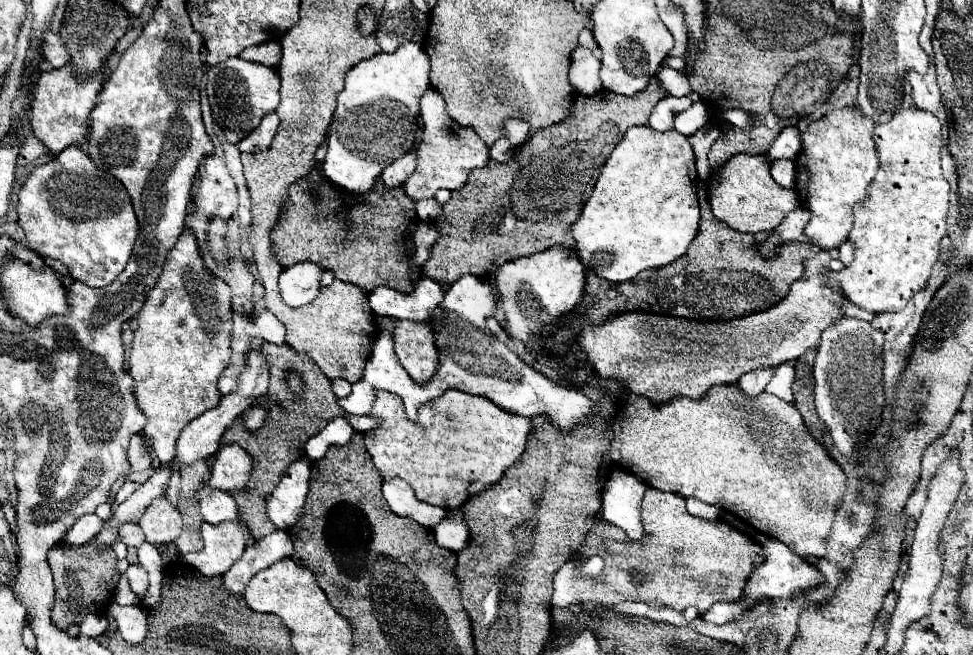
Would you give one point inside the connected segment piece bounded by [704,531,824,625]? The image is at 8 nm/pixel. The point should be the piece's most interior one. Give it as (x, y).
(782, 574)

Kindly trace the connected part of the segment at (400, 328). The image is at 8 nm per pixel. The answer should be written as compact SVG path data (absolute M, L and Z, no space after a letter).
M394 321L394 353L400 365L408 371L416 383L426 383L436 367L438 367L438 353L434 345L434 335L428 325L416 321Z

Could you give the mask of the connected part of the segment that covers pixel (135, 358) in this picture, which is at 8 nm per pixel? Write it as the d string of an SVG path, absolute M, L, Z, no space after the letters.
M184 229L176 245L166 255L158 283L146 293L144 307L136 315L138 329L134 331L134 341L128 359L128 373L134 379L134 399L140 411L146 415L144 435L152 443L150 445L152 455L156 455L162 465L172 459L174 443L182 433L182 429L204 411L218 407L222 399L216 387L222 371L230 365L230 339L232 339L230 299L232 295L228 283L216 277L204 265L196 235L192 235L192 229Z

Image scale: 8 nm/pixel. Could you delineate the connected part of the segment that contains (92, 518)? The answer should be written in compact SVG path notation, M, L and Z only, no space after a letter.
M84 515L66 533L66 539L64 541L68 545L82 545L82 543L90 541L98 531L102 531L102 525L106 525L106 521L102 521L98 515Z

